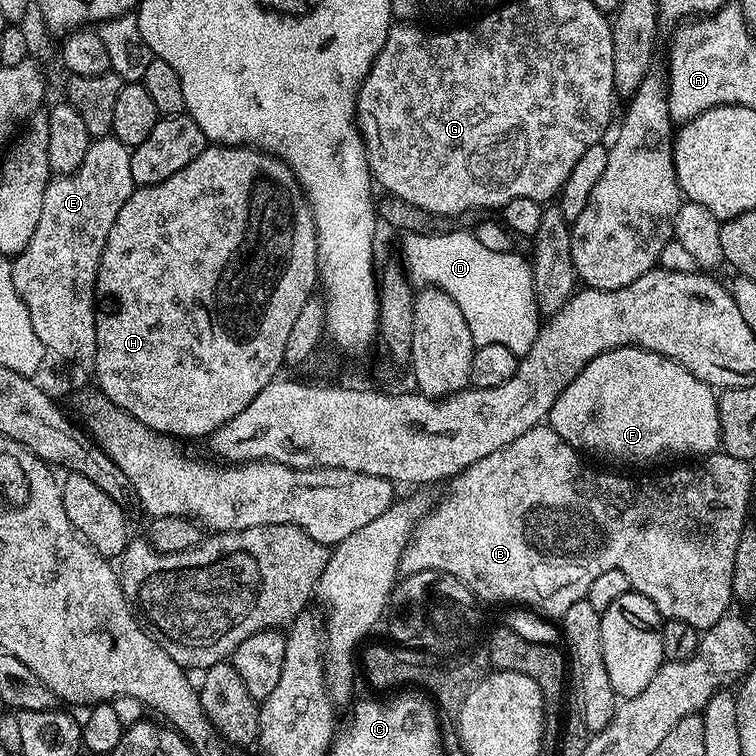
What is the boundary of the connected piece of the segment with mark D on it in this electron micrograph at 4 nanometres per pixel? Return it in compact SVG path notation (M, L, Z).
M471 231L447 232L444 236L405 235L403 267L417 285L440 288L462 310L470 326L472 343L482 346L506 346L517 358L525 356L540 333L542 317L536 306L532 265L516 250L486 250Z

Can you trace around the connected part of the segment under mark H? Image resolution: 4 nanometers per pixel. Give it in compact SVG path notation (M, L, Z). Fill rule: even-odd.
M212 144L205 146L202 154L190 162L190 166L182 166L178 174L170 174L166 182L146 184L137 187L126 198L126 206L118 210L118 218L114 218L114 226L110 226L110 238L106 238L106 246L102 250L102 258L98 262L96 275L96 299L101 305L108 307L108 312L101 311L96 317L96 363L94 373L99 391L114 406L118 406L138 422L142 422L150 430L169 438L180 436L211 437L213 432L230 422L234 414L242 414L268 383L281 375L280 368L285 367L284 355L286 342L289 341L290 330L302 306L313 299L318 288L318 242L312 207L300 186L300 179L290 170L285 160L271 156L261 148L253 148L243 144Z

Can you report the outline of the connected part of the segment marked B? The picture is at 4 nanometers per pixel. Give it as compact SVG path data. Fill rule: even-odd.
M541 426L526 430L526 434L522 434L522 438L514 438L510 446L494 450L494 454L486 454L486 458L478 458L478 462L474 462L465 472L460 472L447 481L448 493L445 494L444 501L441 504L439 501L416 525L416 530L412 533L412 538L405 546L400 559L400 572L445 572L453 580L460 581L463 587L472 591L473 597L481 601L501 600L504 604L525 604L544 616L559 618L566 614L569 606L574 606L574 602L587 597L590 582L594 582L598 574L606 574L606 570L622 570L629 585L639 595L650 598L653 609L659 612L664 620L686 622L699 630L707 630L729 615L731 608L728 607L734 604L734 550L738 550L738 538L742 538L742 530L746 527L747 520L744 519L748 516L748 503L752 500L753 465L742 458L728 456L720 450L703 457L699 462L689 463L692 464L689 468L676 468L665 476L654 477L653 480L631 480L628 476L615 476L612 472L599 472L596 468L587 468L580 456L583 455L569 446L551 426Z

